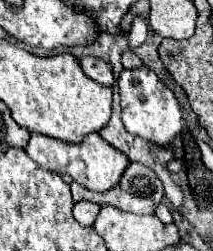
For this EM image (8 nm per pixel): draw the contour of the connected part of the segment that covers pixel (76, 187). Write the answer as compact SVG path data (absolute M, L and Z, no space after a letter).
M131 163L125 175L121 177L121 183L113 187L113 191L95 193L75 181L71 183L71 191L73 201L95 201L99 205L115 205L123 211L133 211L139 215L153 213L163 199L163 183L153 173L153 169L141 163Z

